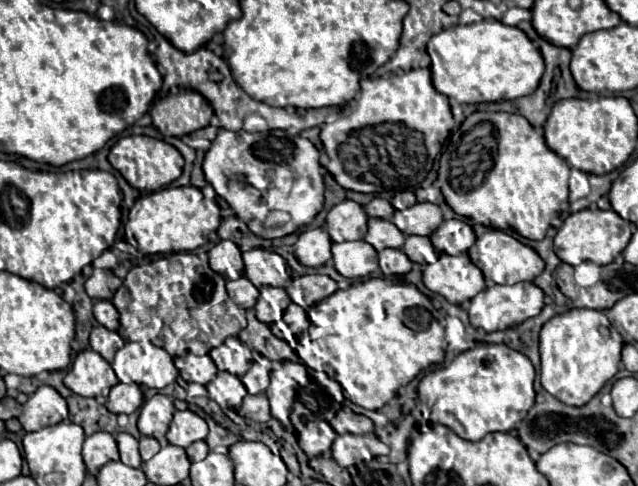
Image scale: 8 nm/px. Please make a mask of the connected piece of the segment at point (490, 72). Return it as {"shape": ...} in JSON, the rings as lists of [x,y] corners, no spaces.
{"shape":[[[495,19],[443,29],[429,39],[426,51],[431,60],[428,69],[433,87],[439,93],[459,101],[450,99],[457,126],[475,112],[476,105],[460,103],[495,103],[501,99],[531,95],[543,75],[543,57],[531,39],[519,27],[509,27]]]}

